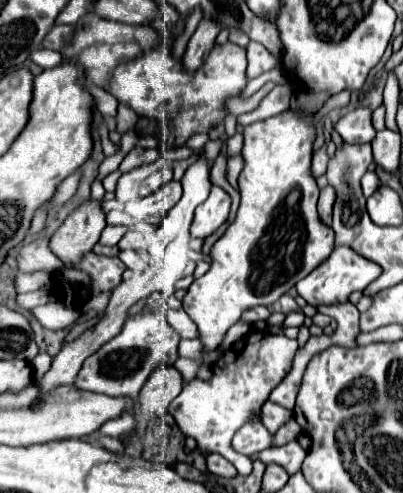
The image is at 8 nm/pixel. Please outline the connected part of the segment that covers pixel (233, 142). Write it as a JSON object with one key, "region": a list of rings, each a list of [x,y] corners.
{"region":[[[236,133],[227,140],[226,158],[232,158],[236,154],[240,154],[240,148],[244,146],[244,138],[242,133]]]}

